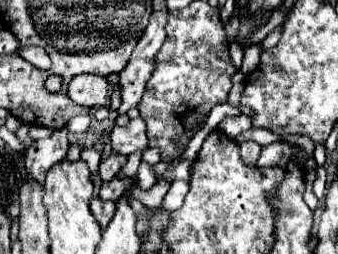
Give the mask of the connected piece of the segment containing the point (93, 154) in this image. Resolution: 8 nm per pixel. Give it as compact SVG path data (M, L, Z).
M89 148L89 150L83 150L81 152L81 158L85 160L85 164L89 166L89 174L91 174L91 180L95 180L95 174L97 174L97 166L101 162L101 154L99 150L95 148Z

